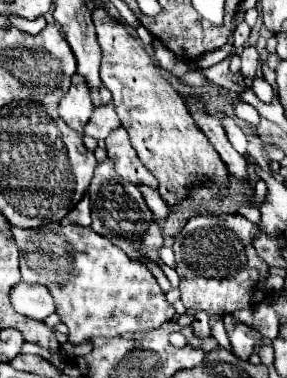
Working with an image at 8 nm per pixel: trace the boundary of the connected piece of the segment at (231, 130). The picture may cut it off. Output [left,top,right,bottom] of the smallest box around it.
[221,116,248,155]

